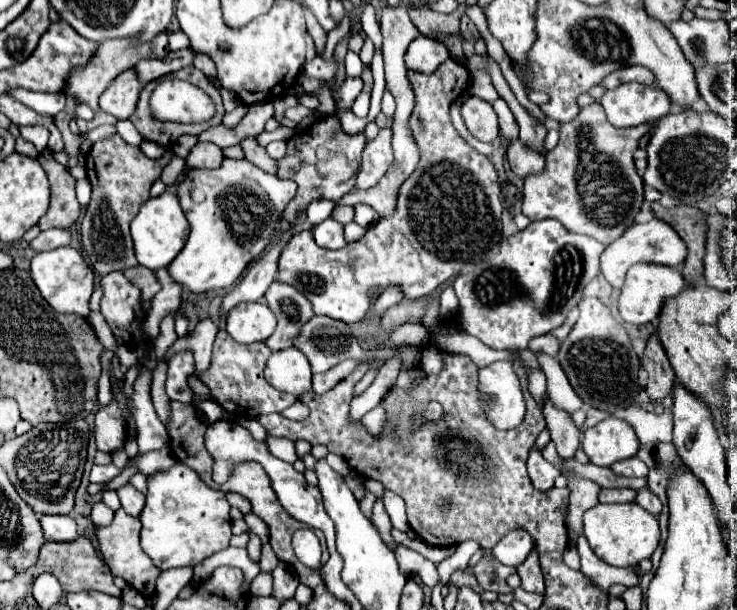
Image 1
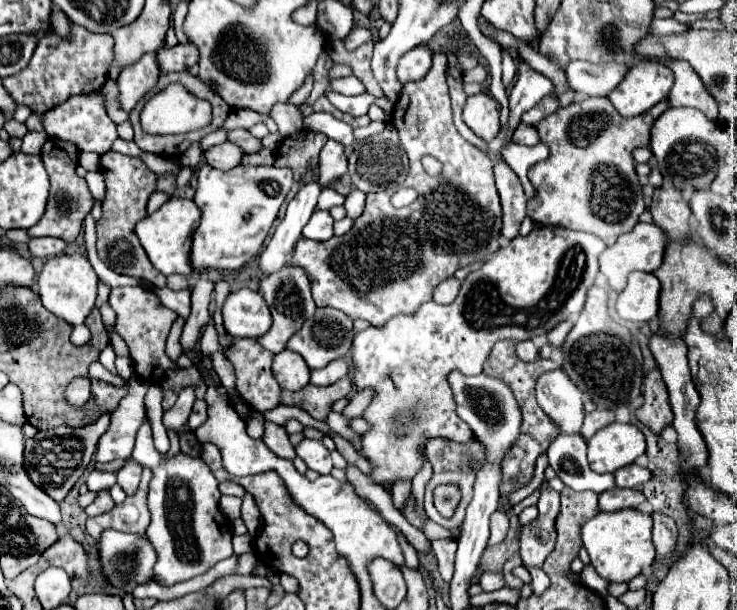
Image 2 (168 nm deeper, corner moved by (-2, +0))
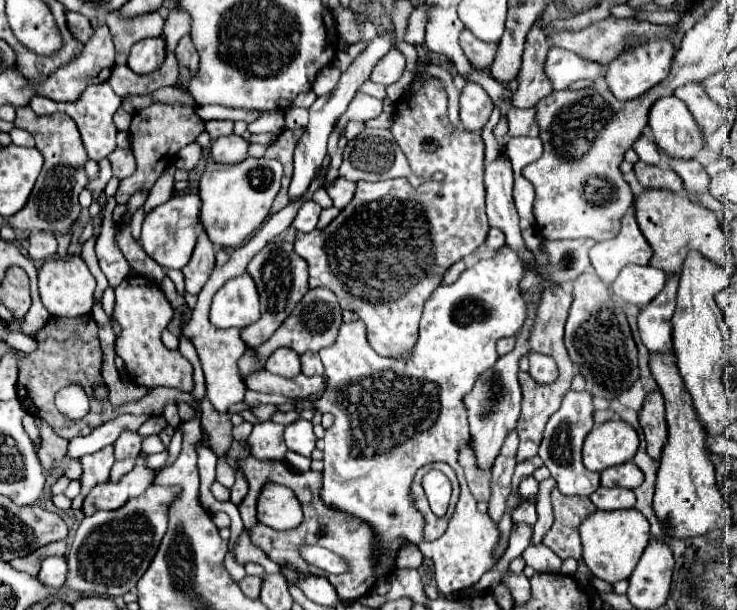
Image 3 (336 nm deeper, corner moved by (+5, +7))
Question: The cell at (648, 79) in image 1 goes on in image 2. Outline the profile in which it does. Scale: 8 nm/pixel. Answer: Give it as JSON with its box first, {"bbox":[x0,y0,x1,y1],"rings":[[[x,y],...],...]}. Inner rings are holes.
{"bbox":[565,62,629,96],"rings":[[[571,62],[565,70],[569,86],[585,96],[609,96],[611,90],[627,76],[629,66],[625,64],[603,64],[593,66],[587,62]]]}

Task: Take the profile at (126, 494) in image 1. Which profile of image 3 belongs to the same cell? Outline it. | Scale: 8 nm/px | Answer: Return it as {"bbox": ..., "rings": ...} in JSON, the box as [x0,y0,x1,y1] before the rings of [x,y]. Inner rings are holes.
{"bbox":[114,431,142,459],"rings":[[[122,431],[120,437],[114,443],[114,455],[116,459],[124,459],[124,457],[136,457],[142,449],[142,435],[138,431]]]}

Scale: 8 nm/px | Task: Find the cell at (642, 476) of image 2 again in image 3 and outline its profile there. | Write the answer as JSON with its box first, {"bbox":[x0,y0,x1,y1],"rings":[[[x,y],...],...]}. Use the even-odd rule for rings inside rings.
{"bbox":[600,463,644,489],"rings":[[[624,463],[618,467],[608,467],[600,473],[600,485],[602,487],[624,487],[624,489],[636,489],[640,487],[640,481],[644,475],[634,463]]]}

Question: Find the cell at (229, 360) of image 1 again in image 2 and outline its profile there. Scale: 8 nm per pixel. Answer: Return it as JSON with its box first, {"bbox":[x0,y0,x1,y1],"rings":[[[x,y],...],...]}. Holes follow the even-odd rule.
{"bbox":[225,338,281,412],"rings":[[[241,338],[235,340],[227,350],[225,350],[225,358],[233,364],[235,370],[235,390],[239,394],[239,398],[249,406],[255,408],[257,412],[267,412],[271,408],[277,408],[281,404],[281,388],[277,384],[277,380],[271,374],[271,362],[273,362],[273,354],[267,352],[257,340],[253,338]]]}

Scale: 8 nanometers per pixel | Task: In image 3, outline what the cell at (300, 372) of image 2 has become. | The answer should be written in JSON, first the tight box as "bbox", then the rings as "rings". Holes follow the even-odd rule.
{"bbox":[266,347,300,377],"rings":[[[286,347],[276,349],[268,357],[266,369],[270,373],[276,373],[276,375],[282,375],[282,377],[296,377],[300,373],[300,357],[292,349],[286,349]]]}

